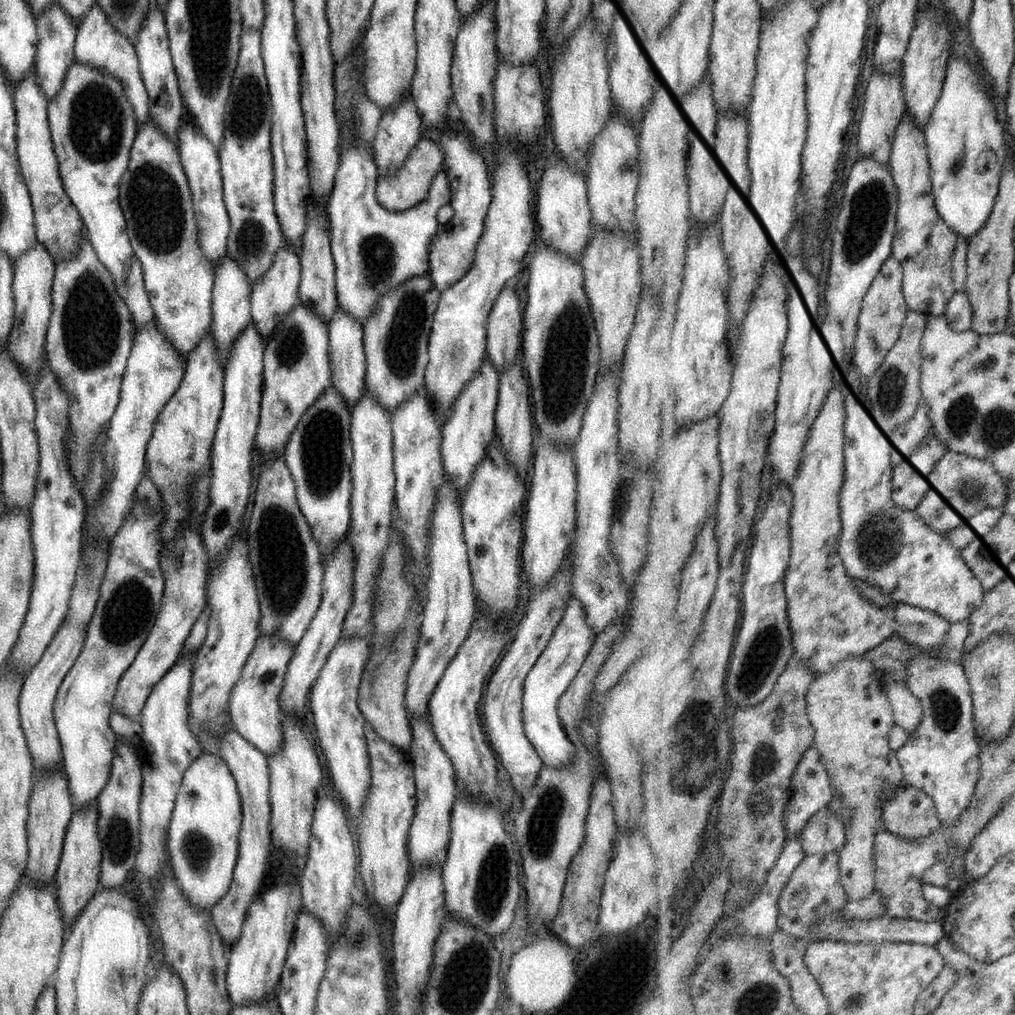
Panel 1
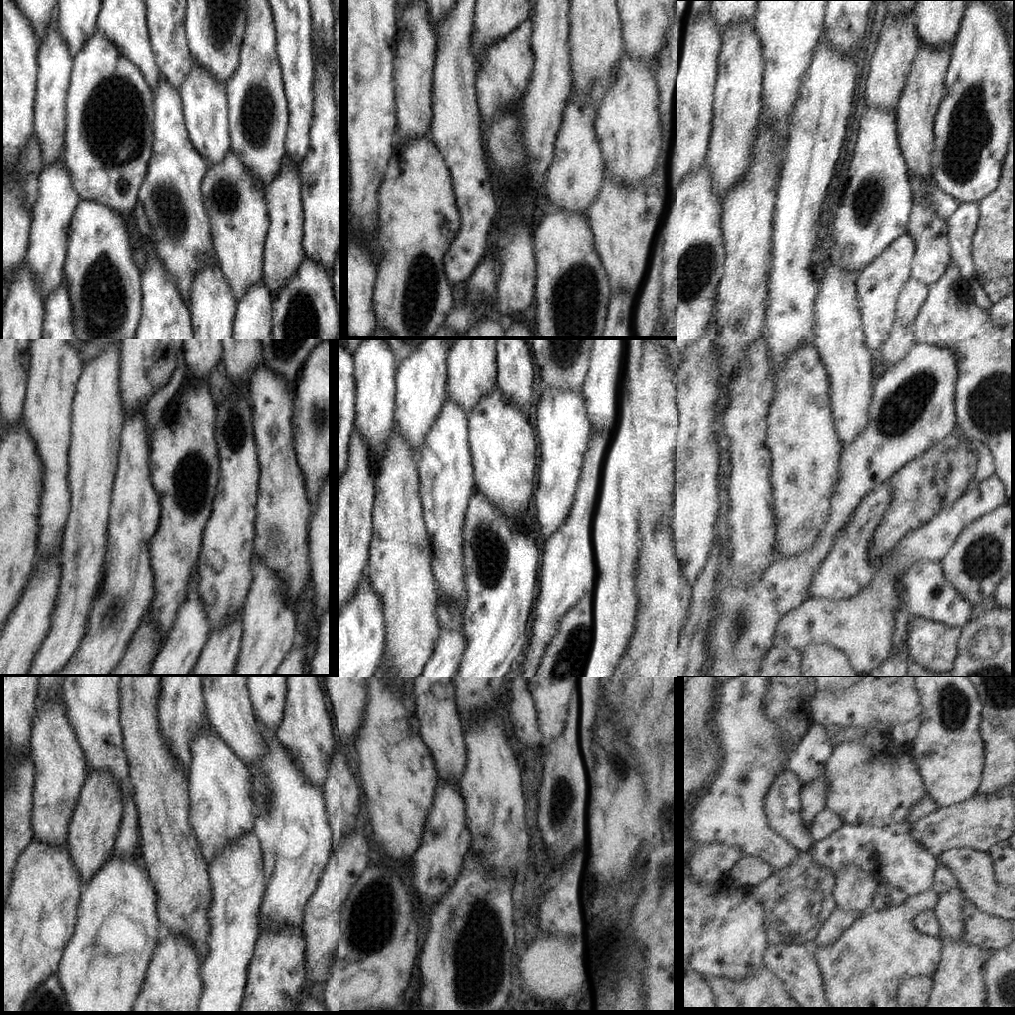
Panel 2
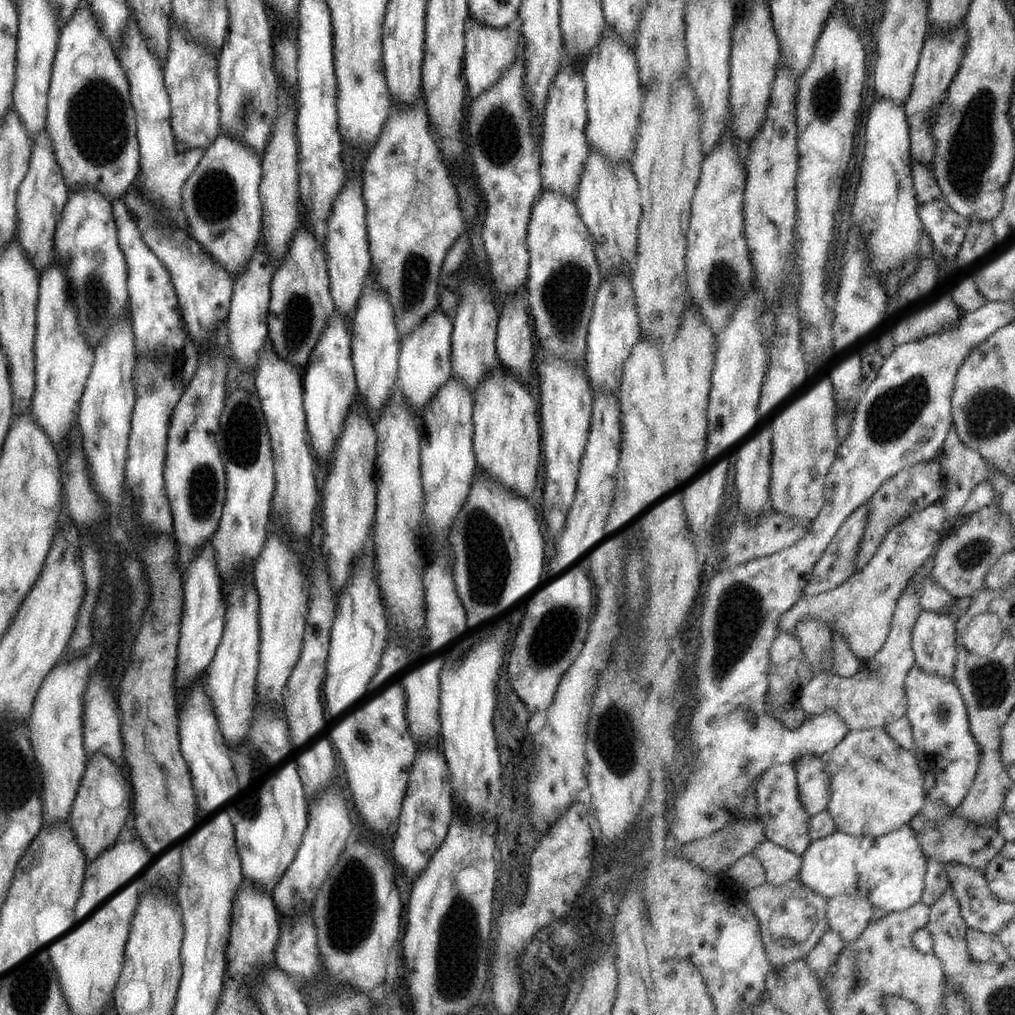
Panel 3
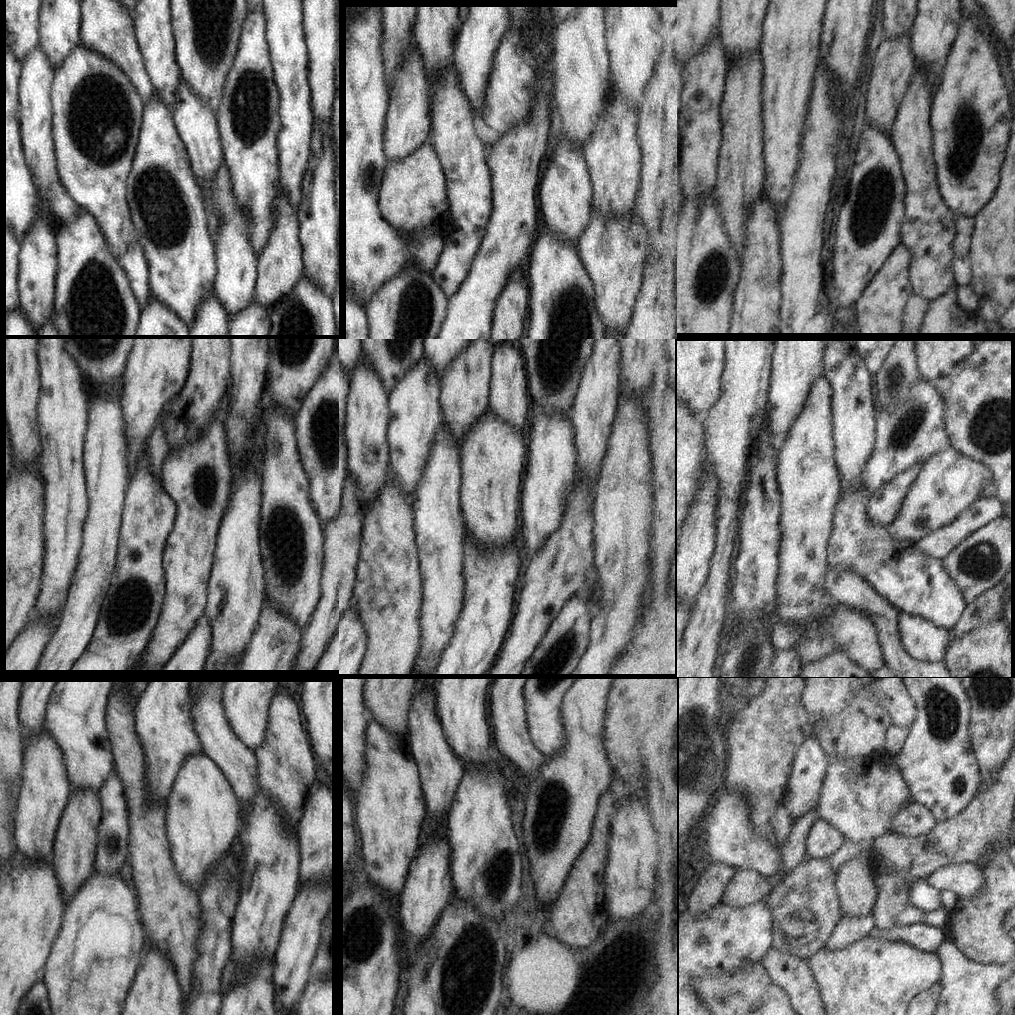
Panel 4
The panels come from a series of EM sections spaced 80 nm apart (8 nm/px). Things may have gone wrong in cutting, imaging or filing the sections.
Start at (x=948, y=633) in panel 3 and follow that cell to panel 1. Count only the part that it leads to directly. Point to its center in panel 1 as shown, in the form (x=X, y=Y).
(x=831, y=621)

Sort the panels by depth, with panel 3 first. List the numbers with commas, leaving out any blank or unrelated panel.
3, 2, 4, 1

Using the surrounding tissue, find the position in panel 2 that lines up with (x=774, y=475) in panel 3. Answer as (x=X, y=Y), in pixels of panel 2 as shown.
(x=771, y=480)

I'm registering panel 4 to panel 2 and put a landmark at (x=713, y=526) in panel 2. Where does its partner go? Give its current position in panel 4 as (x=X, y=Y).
(x=722, y=530)

